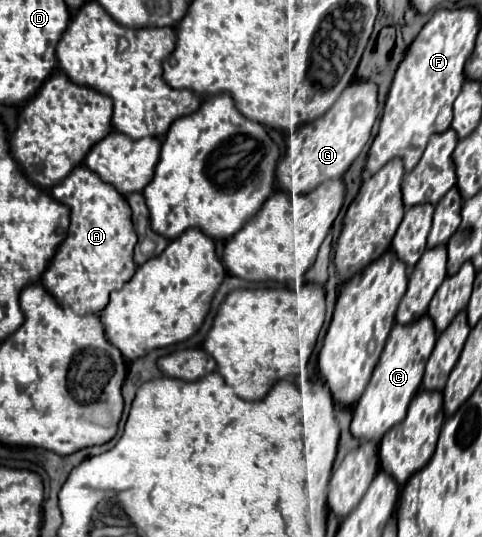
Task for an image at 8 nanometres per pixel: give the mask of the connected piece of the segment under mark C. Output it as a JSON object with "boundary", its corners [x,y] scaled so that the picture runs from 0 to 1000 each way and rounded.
{"boundary":[[[878,587],[865,598],[844,601],[844,605],[828,605],[828,601],[815,605],[803,628],[799,650],[790,657],[790,669],[770,698],[770,709],[761,724],[753,728],[749,743],[732,754],[732,784],[728,784],[732,814],[774,818],[778,825],[786,825],[799,803],[807,803],[820,788],[836,784],[849,747],[873,721],[873,702],[882,691],[886,661],[894,661],[902,635],[907,635],[907,616],[890,587]]]}

